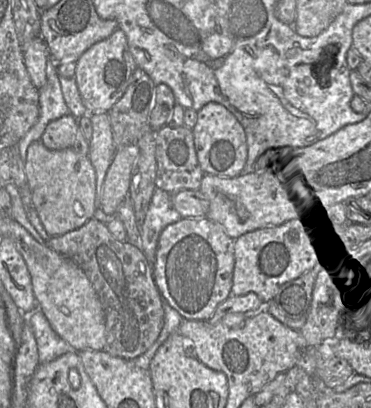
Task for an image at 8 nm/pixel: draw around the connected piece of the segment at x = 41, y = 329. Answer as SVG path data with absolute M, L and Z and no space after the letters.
M35 309L27 315L27 319L35 336L40 364L50 362L67 352L75 351L53 330L43 311Z

